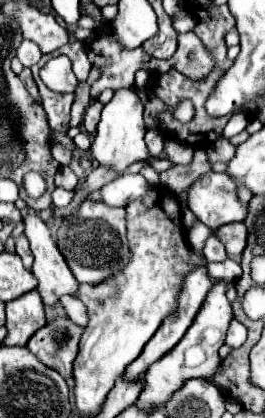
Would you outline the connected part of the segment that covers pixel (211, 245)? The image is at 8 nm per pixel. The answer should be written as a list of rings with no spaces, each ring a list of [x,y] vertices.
[[[211,234],[211,236],[209,236],[209,240],[205,242],[203,256],[207,258],[207,262],[223,262],[223,260],[227,260],[225,246],[217,240],[217,236],[215,236],[215,234]]]

